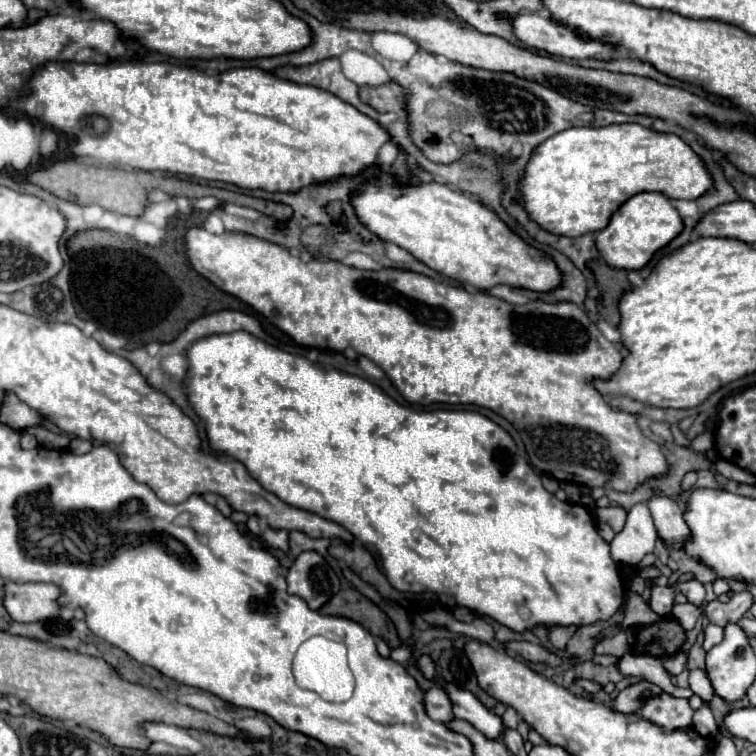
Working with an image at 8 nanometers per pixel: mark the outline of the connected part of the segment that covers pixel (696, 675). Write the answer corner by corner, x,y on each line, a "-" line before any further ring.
690,671
689,673
689,687
704,701
710,701
714,695
714,689
710,685
710,681
706,679
704,671

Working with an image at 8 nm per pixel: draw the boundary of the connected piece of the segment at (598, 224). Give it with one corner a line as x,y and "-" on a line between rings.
636,123
608,125
608,127
572,127
560,131
548,141
542,141
526,163
524,177
518,181
518,195
524,211
544,231
580,237
584,233
596,233
604,229
610,215
632,195
642,191
666,193
672,199
698,199
712,189
712,177
708,175
702,159
676,135
656,133

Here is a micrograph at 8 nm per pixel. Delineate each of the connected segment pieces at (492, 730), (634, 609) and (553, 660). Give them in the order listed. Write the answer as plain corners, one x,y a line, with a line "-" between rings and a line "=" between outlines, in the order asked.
446,685
446,691
454,703
454,715
456,719
468,721
474,725
482,735
488,739
500,739
504,733
504,723
498,715
494,715
490,709
486,709
470,691
458,689
454,685
=
634,591
626,593
624,599
624,625
632,627
632,625
650,625
654,621
658,621
660,617
648,607
648,603
=
508,641
502,645
502,649
510,651
510,653
516,653
520,655
522,659
526,661
532,661
532,663
548,663
548,665
560,665
560,659
556,655
552,655
548,649
540,647
540,645
534,645
534,643
528,643
528,641

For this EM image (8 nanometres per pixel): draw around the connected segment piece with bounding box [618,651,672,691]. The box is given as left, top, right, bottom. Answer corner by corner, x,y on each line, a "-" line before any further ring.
626,651
626,655
618,663
618,671
624,675
642,677
644,681
658,685
662,691
668,689
666,685
672,685
670,673
664,669
662,661
650,655
632,655
630,651

